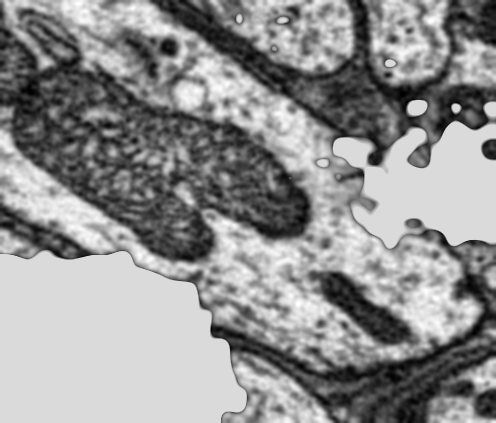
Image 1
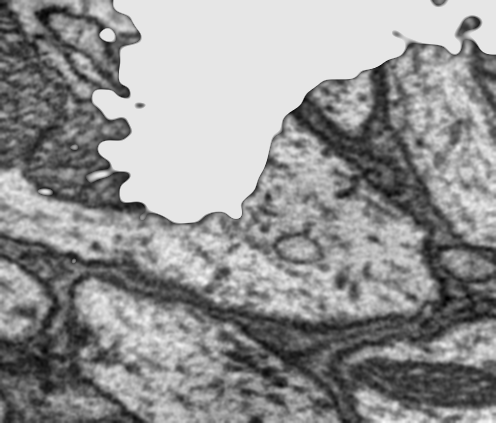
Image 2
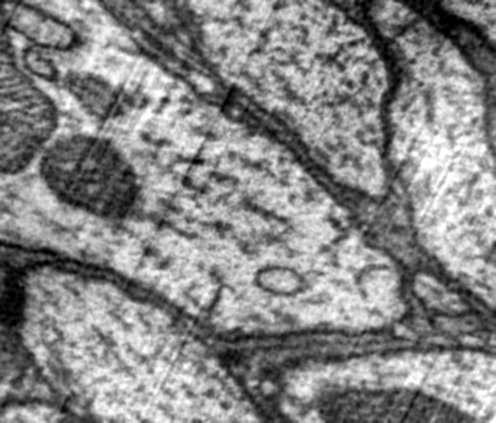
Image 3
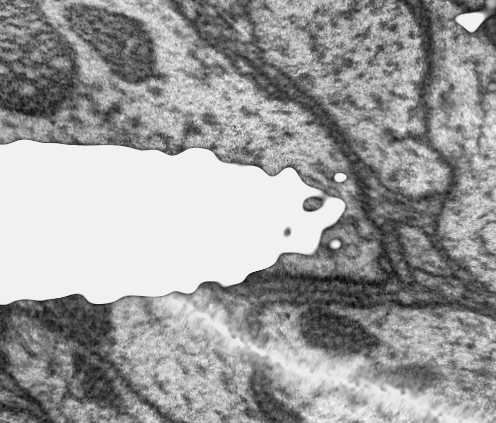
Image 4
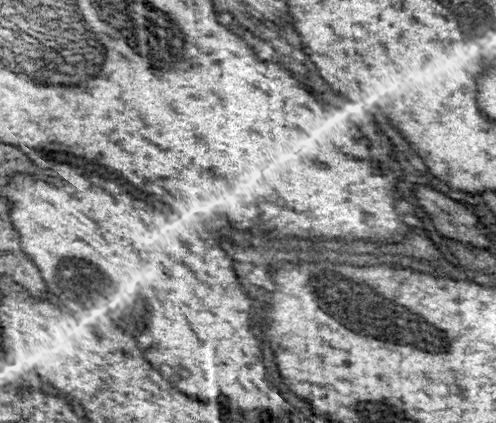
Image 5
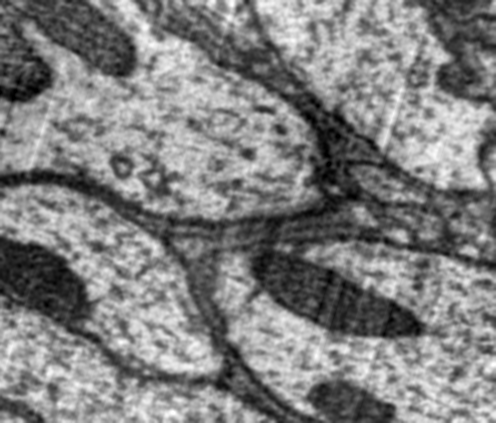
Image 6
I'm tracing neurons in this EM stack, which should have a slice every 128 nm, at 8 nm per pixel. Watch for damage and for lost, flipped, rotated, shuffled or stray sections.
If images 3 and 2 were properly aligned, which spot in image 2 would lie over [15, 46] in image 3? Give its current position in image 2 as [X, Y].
[26, 33]

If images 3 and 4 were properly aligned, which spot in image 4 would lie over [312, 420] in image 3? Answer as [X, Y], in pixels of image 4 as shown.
[334, 402]

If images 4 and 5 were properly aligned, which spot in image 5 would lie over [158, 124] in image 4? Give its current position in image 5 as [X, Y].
[185, 112]

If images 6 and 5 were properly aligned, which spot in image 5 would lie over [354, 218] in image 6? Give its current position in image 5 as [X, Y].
[385, 223]

